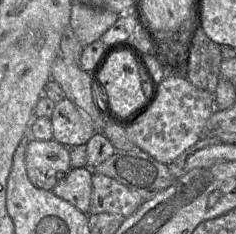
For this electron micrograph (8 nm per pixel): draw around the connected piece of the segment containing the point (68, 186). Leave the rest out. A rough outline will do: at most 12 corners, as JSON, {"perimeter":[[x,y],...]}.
{"perimeter":[[71,168],[52,192],[88,214],[92,169]]}

